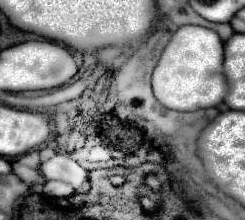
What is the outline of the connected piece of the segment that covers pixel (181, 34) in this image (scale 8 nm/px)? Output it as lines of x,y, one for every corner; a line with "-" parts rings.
196,25
180,27
166,45
154,75
152,89
156,99
174,111
198,111
218,107
226,97
226,77
222,73
222,39
216,31

